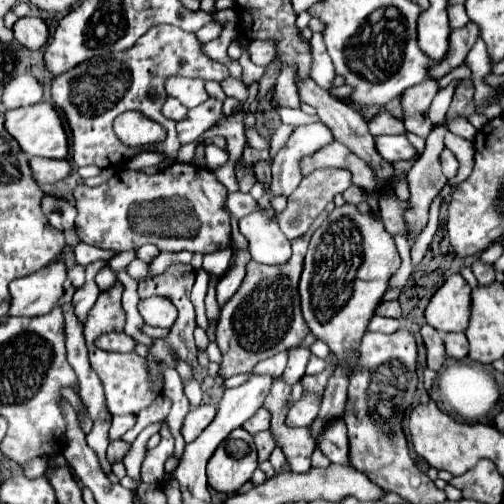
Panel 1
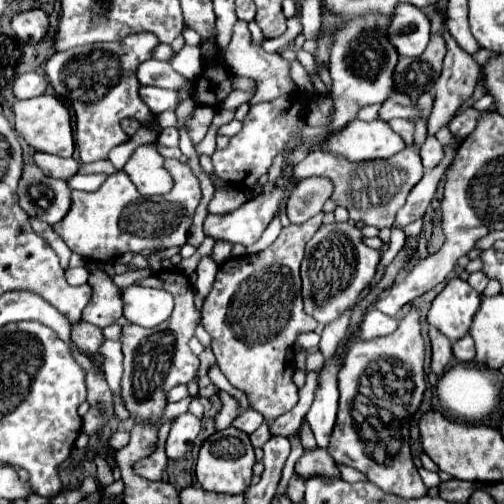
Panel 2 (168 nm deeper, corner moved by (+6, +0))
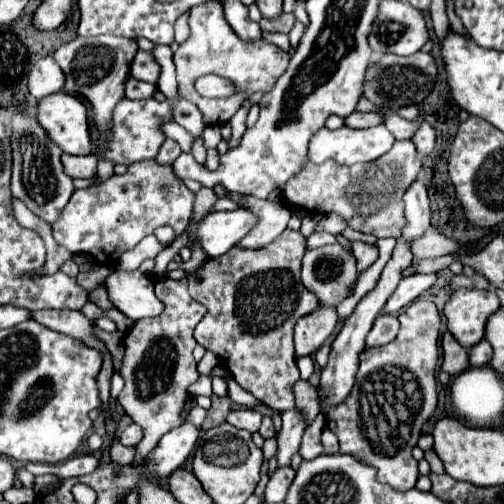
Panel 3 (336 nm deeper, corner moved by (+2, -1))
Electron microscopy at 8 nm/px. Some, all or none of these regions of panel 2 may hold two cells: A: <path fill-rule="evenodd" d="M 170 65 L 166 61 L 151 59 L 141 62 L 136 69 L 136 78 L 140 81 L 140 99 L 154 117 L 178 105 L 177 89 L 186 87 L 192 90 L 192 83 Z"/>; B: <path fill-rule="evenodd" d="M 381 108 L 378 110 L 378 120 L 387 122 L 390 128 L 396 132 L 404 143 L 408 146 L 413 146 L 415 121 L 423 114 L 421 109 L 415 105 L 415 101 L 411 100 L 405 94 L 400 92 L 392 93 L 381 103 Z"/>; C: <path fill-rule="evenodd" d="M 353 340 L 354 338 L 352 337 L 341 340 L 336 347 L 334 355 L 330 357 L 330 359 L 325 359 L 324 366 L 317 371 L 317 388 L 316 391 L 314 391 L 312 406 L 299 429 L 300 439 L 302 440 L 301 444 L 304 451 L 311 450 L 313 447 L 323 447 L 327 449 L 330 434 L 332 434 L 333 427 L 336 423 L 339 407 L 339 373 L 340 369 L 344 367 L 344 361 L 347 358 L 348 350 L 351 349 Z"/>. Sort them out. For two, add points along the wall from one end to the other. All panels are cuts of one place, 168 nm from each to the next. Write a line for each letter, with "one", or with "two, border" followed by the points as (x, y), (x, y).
A: two, border (140, 85), (155, 85), (174, 91)
B: two, border (414, 121), (411, 118), (401, 117), (392, 118), (387, 122)
C: two, border (306, 419), (312, 433), (317, 446)

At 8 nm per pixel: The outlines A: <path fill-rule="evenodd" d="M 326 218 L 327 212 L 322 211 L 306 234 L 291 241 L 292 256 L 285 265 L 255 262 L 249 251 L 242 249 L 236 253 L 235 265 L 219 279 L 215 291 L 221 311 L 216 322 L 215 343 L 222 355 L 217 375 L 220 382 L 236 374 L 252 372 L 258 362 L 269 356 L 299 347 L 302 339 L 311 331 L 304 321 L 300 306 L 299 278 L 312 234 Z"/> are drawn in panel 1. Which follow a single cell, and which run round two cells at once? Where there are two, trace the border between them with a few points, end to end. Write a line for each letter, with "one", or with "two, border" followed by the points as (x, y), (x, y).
A: two, border (251, 259), (246, 265), (241, 284), (221, 306), (221, 309)

